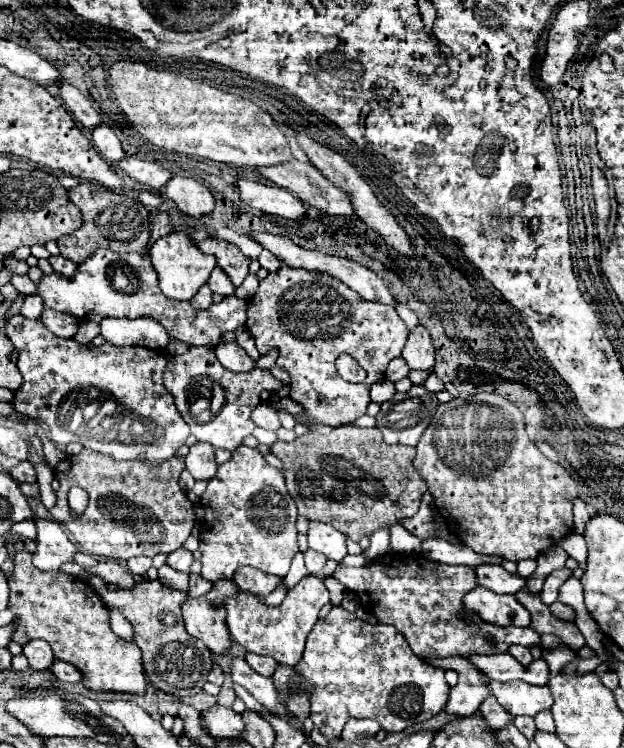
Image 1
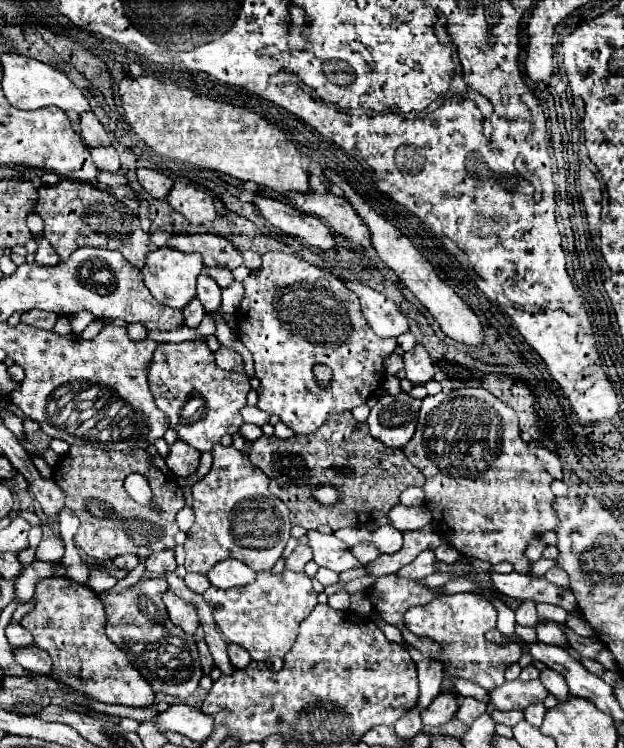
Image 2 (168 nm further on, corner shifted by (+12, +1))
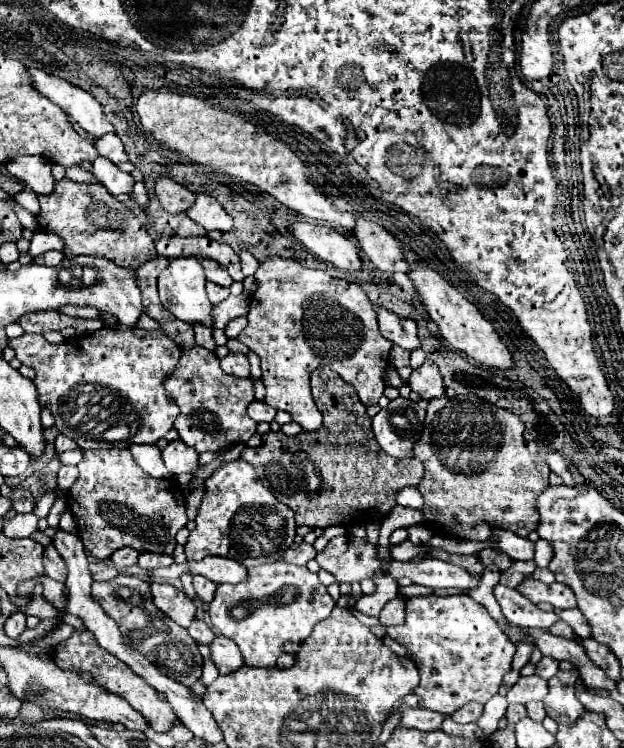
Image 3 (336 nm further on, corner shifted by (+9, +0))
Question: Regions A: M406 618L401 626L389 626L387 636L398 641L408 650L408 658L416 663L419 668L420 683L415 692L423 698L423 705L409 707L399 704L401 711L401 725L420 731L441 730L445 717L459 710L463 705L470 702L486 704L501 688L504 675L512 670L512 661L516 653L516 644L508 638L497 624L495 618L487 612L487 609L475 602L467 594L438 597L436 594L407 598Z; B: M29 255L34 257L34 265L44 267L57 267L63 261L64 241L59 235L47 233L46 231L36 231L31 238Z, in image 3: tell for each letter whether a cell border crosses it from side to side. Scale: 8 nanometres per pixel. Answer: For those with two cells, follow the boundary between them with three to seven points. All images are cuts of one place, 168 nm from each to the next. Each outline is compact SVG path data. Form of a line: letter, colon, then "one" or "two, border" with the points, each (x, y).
A: two, border (421, 707), (437, 710), (447, 716)
B: two, border (61, 251), (50, 249), (34, 257)

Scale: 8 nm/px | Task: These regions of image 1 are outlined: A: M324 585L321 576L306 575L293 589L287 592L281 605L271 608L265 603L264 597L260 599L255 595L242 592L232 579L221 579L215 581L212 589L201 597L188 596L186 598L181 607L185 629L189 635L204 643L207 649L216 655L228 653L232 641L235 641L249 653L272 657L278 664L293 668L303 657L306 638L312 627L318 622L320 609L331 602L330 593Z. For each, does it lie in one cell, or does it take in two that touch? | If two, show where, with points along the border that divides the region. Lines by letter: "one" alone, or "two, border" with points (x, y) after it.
A: two, border (242, 593), (232, 595), (225, 601), (225, 623), (233, 640)

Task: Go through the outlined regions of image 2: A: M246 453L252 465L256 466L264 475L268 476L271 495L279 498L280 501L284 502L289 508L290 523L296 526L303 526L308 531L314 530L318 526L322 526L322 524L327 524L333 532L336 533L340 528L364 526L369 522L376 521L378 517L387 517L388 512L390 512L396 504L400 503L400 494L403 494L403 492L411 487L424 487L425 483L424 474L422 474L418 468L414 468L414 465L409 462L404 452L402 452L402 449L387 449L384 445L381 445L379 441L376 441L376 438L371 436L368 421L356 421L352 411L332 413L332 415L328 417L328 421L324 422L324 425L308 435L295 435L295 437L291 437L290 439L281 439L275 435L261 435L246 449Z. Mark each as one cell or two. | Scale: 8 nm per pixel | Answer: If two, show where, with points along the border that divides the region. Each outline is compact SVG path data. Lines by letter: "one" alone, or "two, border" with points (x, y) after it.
A: one

